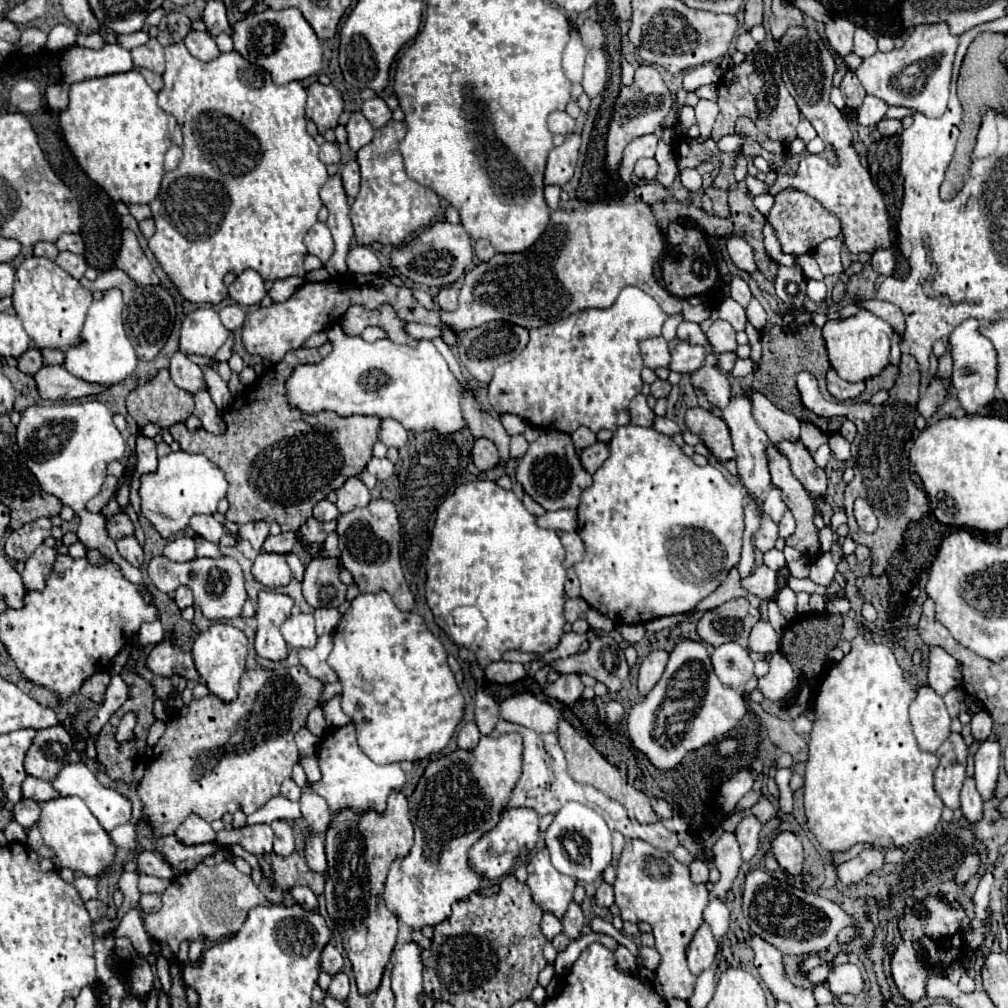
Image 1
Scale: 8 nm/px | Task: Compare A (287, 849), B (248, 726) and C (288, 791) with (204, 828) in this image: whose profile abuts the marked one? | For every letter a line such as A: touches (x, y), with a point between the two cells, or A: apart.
A: apart
B: touches (188, 816)
C: apart

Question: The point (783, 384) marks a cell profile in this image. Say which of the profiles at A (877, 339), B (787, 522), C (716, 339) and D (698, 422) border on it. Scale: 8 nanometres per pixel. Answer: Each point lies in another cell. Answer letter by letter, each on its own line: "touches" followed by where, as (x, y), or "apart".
A: touches (825, 347)
B: apart
C: apart
D: apart

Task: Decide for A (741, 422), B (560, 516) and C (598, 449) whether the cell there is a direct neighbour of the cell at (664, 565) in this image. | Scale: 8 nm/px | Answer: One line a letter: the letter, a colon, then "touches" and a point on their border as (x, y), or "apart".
A: touches (743, 488)
B: touches (577, 519)
C: touches (605, 459)

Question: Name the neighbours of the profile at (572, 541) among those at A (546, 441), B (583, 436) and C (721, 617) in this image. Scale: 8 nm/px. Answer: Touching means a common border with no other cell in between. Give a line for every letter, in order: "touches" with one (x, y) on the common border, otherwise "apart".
A: apart
B: apart
C: apart

